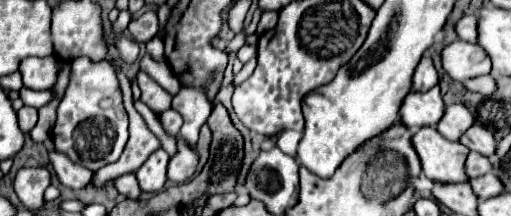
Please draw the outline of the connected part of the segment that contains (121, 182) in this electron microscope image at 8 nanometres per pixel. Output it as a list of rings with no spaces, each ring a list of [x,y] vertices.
[[[124,174],[124,176],[116,178],[116,180],[114,180],[114,184],[116,184],[118,192],[120,192],[120,194],[124,194],[126,198],[138,200],[138,198],[142,196],[140,184],[138,184],[138,180],[136,180],[136,176],[134,176],[134,174]]]

